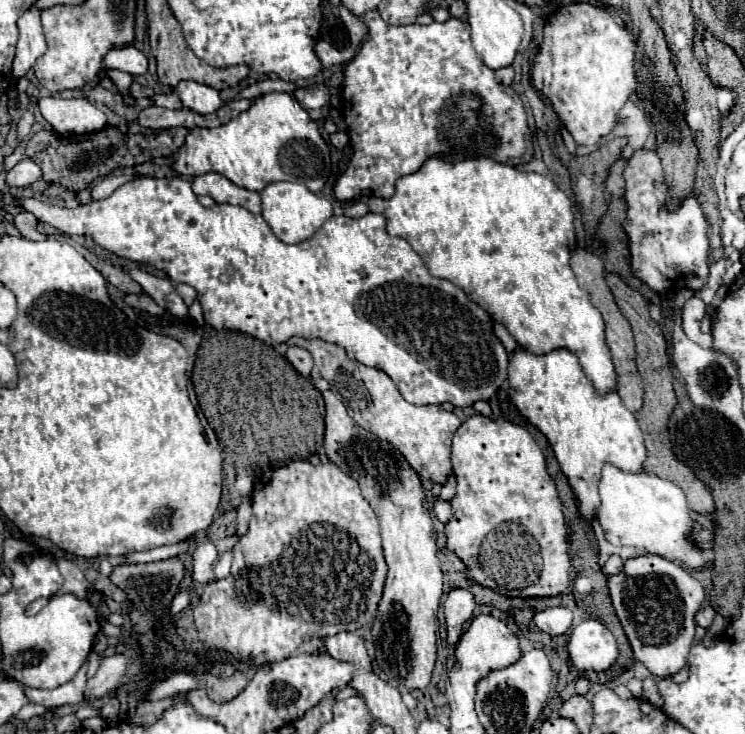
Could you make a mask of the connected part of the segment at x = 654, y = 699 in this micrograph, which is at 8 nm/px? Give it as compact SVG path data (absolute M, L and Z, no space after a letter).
M651 677L643 679L643 699L647 699L653 705L661 705L661 697L659 697L657 685L655 685L655 681Z

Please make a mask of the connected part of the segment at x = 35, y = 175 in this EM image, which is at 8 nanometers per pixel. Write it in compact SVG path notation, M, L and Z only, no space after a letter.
M31 159L19 161L9 173L7 173L7 185L11 187L29 187L31 183L35 183L37 179L41 179L41 169L37 163L33 163Z

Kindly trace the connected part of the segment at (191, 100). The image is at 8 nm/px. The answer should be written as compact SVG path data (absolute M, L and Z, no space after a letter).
M181 81L175 87L175 91L187 109L201 113L201 115L215 113L223 105L217 89L203 85L203 83L197 83L197 81Z

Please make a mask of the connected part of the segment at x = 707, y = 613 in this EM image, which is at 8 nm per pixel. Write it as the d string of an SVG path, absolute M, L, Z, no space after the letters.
M707 605L707 607L701 607L699 611L697 611L697 615L695 615L695 621L697 621L697 625L701 625L701 627L709 627L711 625L711 621L713 621L713 615L715 615L715 611Z

